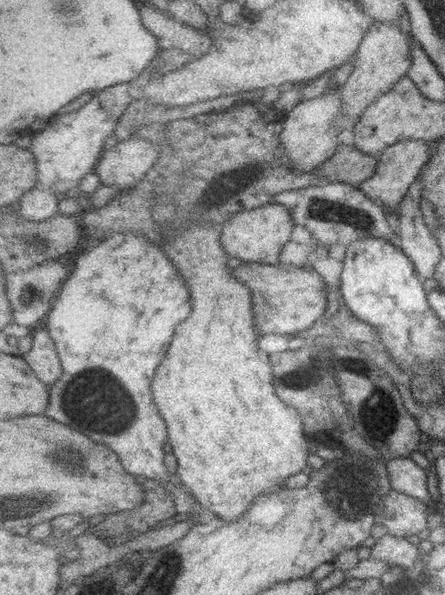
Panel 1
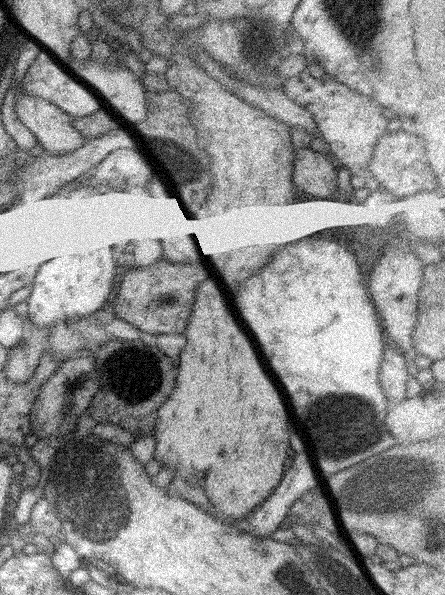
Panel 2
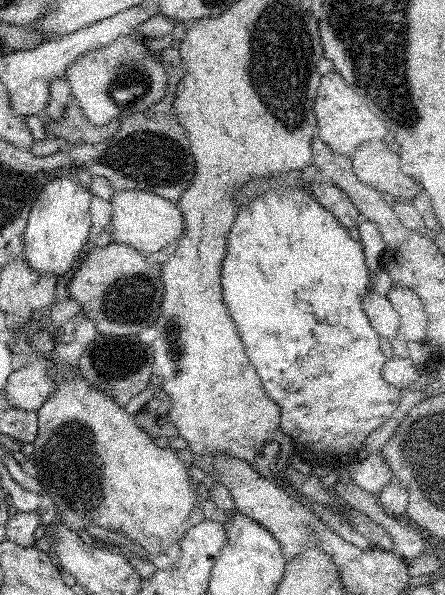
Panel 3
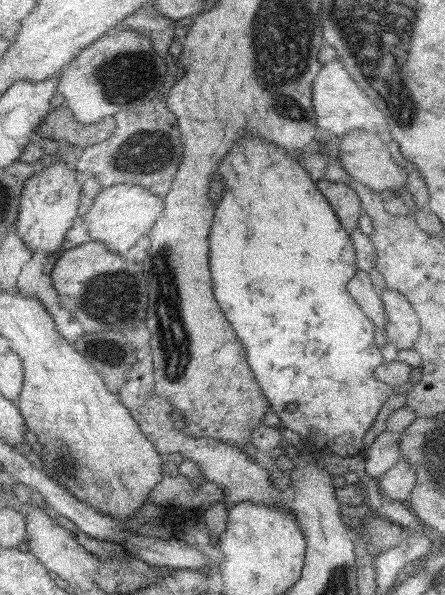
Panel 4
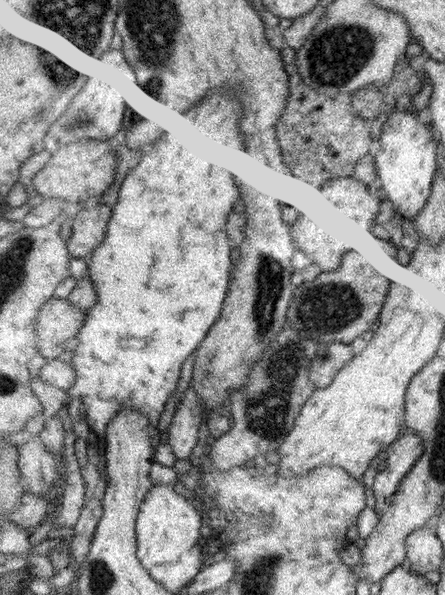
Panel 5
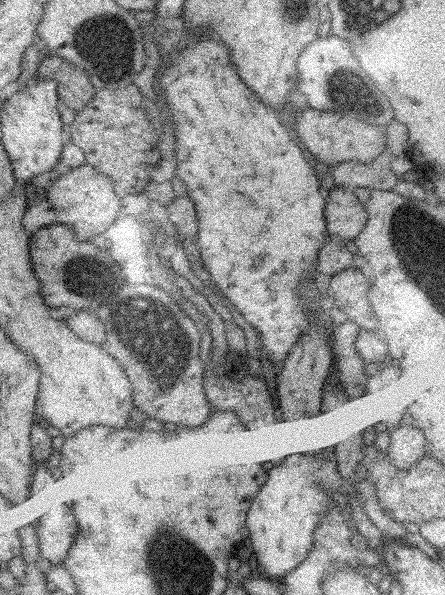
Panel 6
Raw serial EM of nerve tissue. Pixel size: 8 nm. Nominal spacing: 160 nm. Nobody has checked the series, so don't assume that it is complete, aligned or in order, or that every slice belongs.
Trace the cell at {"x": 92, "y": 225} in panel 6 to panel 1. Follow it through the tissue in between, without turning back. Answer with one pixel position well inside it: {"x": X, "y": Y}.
{"x": 258, "y": 235}

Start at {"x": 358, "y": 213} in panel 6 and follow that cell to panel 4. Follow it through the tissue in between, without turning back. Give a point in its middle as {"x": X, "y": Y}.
{"x": 345, "y": 202}

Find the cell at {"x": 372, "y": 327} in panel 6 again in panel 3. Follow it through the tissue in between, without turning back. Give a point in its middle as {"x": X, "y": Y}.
{"x": 413, "y": 319}

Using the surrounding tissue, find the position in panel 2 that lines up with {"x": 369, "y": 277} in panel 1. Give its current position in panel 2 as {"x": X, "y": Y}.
{"x": 87, "y": 287}

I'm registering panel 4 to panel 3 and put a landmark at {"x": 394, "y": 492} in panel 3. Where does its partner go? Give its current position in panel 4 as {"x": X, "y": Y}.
{"x": 393, "y": 492}

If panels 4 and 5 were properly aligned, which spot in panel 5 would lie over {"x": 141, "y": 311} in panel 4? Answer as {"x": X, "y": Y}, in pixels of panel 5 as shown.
{"x": 288, "y": 327}

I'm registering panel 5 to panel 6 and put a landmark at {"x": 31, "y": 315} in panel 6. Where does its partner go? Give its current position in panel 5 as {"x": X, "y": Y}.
{"x": 401, "y": 337}

